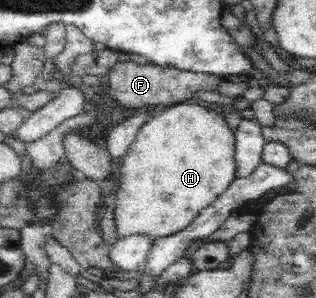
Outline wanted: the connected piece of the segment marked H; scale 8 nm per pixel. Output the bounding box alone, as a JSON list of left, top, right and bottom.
[113,101,237,238]

